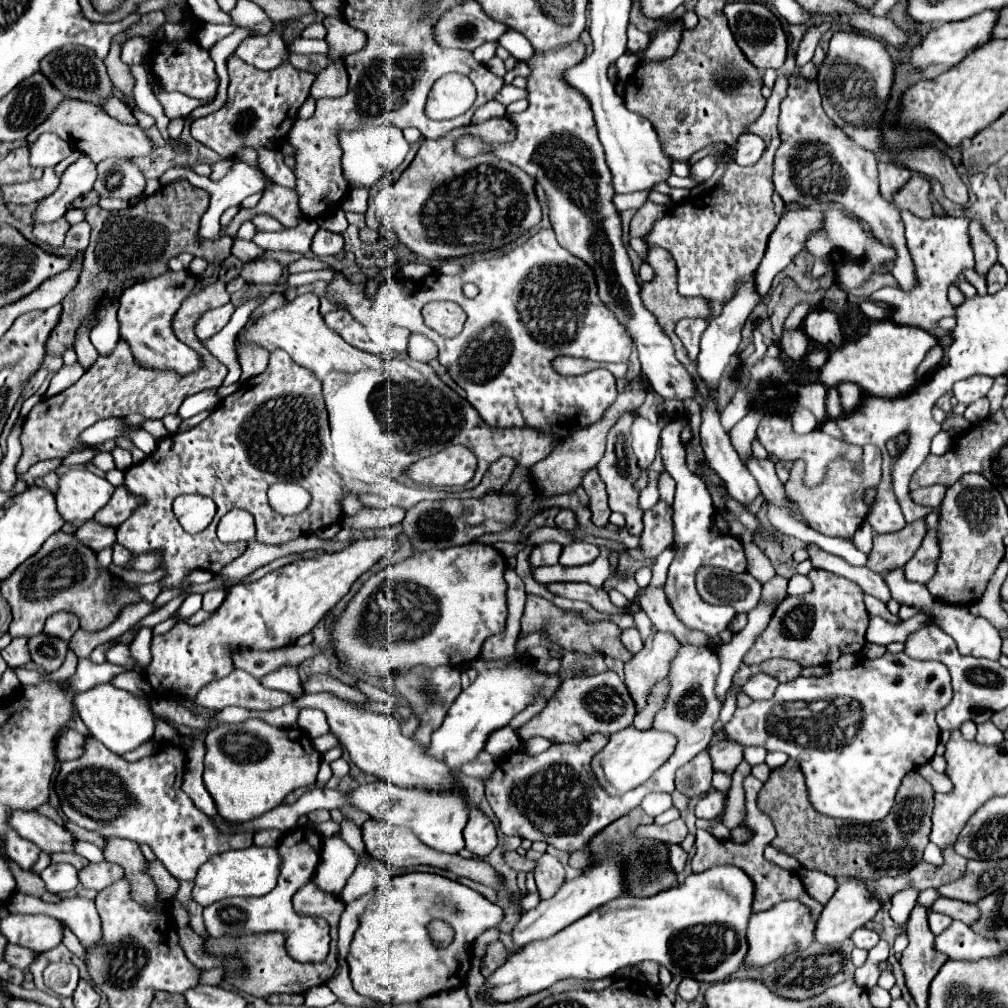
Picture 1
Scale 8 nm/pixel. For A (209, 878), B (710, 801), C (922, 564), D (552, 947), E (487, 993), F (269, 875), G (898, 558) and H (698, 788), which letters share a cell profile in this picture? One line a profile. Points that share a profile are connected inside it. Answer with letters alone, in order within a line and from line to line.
A F
B
C
D E
G
H

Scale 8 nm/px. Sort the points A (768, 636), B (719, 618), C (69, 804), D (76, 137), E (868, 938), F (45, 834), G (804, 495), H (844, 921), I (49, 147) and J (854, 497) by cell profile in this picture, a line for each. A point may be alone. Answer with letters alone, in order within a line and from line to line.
A
B
C
D
E
F
G J
H
I

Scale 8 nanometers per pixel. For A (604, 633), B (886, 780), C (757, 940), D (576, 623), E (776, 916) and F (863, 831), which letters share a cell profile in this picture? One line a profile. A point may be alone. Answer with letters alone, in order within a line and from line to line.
A D
B
C E
F

